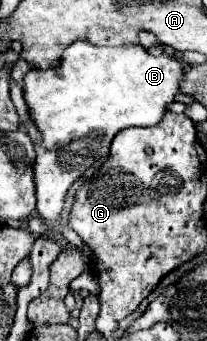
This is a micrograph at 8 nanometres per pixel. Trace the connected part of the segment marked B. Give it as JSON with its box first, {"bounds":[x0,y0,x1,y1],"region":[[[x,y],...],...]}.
{"bounds":[24,41,184,221],"region":[[[90,41],[72,43],[58,69],[32,69],[24,77],[24,97],[36,127],[42,133],[42,143],[36,145],[34,181],[38,193],[38,213],[42,219],[60,221],[64,211],[64,199],[72,183],[100,157],[108,155],[114,135],[130,125],[152,127],[158,125],[168,111],[168,105],[180,95],[184,81],[184,61],[178,61],[176,51],[164,49],[160,55],[152,55],[146,47],[132,43],[120,47],[98,47]]]}

